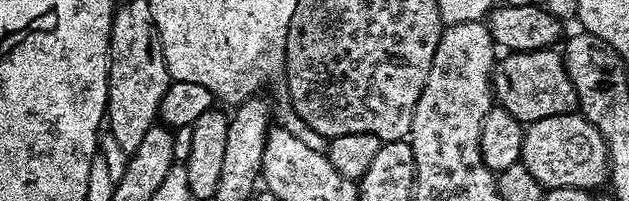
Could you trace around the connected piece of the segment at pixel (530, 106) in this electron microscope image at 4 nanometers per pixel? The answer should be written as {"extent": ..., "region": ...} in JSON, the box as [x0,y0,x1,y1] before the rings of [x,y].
{"extent":[492,49,577,124],"region":[[[555,49],[531,50],[530,52],[508,52],[497,61],[492,72],[492,93],[495,101],[510,112],[521,124],[546,120],[546,116],[558,116],[559,114],[571,114],[577,109],[576,92],[574,84],[564,67],[563,57]]]}

